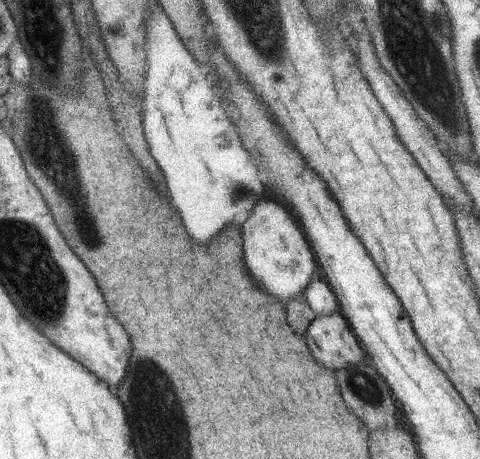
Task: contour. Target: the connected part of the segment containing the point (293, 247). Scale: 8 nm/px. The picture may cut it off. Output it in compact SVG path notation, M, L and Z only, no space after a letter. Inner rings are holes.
M267 198L261 200L249 216L241 220L246 268L252 272L260 288L278 300L292 300L305 292L313 281L319 263L296 216Z

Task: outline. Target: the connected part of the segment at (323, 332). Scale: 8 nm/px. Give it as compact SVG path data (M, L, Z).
M340 311L333 312L330 316L316 316L309 324L306 333L310 352L316 358L316 362L320 366L332 368L332 370L348 368L351 364L358 364L366 360L364 356L365 350L361 346L361 342L358 342L358 339L351 329L350 323Z

